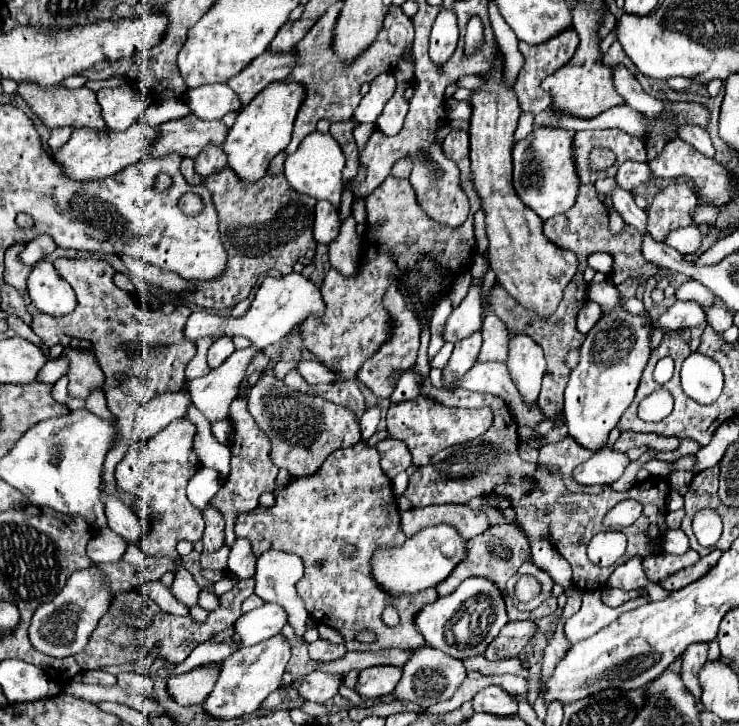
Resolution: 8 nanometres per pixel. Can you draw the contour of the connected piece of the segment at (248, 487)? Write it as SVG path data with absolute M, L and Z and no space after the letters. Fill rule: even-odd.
M239 396L231 403L229 417L233 424L233 444L231 444L231 474L223 482L221 490L213 498L213 504L221 510L227 526L225 526L225 536L227 544L235 540L235 522L237 516L243 512L251 512L259 506L259 496L263 492L273 492L275 490L275 480L279 474L279 468L269 460L269 442L265 442L265 433L257 430L257 424L249 416L247 401L244 396Z

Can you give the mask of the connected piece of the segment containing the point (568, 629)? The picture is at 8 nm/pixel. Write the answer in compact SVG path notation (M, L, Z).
M601 590L586 591L583 594L581 610L565 622L565 636L571 644L597 633L611 620L615 620L621 612L635 609L650 601L649 597L639 597L627 601L617 608L609 608L601 602L601 596Z

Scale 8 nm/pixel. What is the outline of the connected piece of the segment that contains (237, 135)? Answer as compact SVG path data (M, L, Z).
M271 82L253 102L249 102L237 116L235 124L231 126L225 142L223 152L227 154L227 168L231 168L239 180L243 182L257 182L265 176L269 162L275 158L277 152L285 150L291 138L293 120L297 116L297 110L301 106L303 90L297 84L285 84L285 82Z

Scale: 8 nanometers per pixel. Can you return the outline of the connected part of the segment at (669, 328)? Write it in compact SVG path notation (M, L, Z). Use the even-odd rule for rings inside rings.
M675 302L665 314L659 316L659 320L653 322L653 328L661 328L663 332L675 332L679 328L691 328L691 326L697 326L703 322L705 322L705 312L697 302Z

